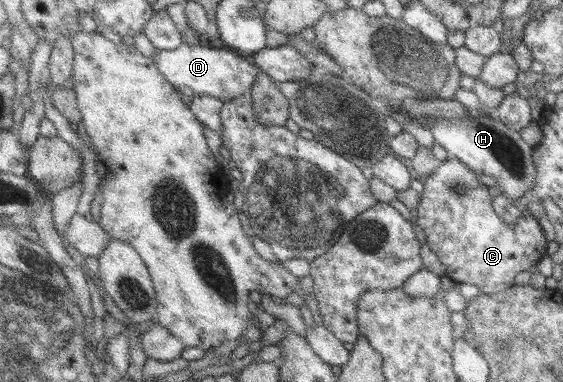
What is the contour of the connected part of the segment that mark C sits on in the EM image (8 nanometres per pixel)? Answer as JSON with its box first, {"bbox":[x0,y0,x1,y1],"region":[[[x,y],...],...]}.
{"bbox":[417,157,547,295],"region":[[[450,157],[441,163],[438,169],[423,182],[424,188],[417,209],[417,223],[427,235],[427,245],[445,267],[446,275],[456,283],[475,285],[480,293],[493,295],[514,286],[518,273],[526,271],[530,265],[540,259],[544,253],[547,238],[543,229],[528,213],[516,223],[506,223],[496,213],[493,206],[494,197],[488,186],[480,183],[480,174],[474,173],[463,161]]]}

